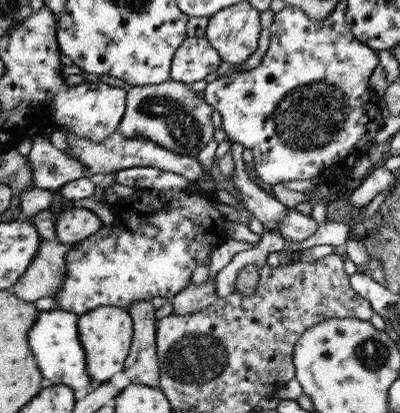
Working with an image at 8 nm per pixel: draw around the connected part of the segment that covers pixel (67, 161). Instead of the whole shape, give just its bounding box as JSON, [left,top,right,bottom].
[27,138,85,190]

